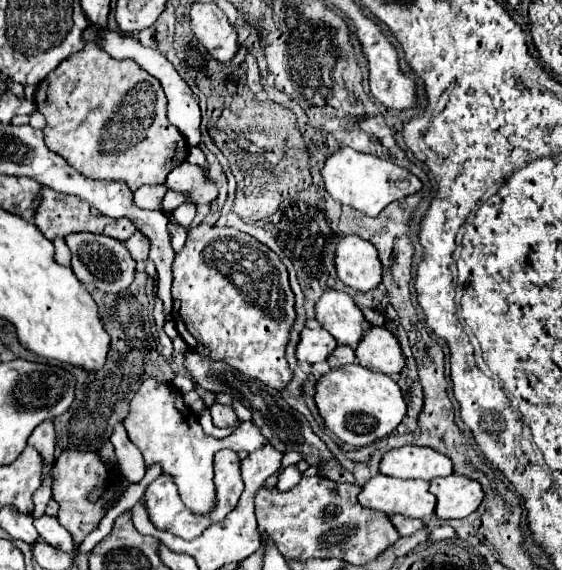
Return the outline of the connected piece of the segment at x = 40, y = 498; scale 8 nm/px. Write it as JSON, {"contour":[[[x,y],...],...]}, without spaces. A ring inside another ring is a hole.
{"contour":[[[46,477],[44,485],[34,493],[34,505],[36,505],[36,509],[34,509],[32,517],[40,517],[40,515],[44,515],[44,509],[46,509],[46,503],[48,503],[50,497],[52,497],[52,489],[50,489],[48,477]]]}

